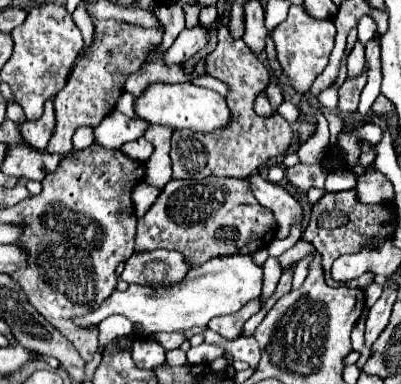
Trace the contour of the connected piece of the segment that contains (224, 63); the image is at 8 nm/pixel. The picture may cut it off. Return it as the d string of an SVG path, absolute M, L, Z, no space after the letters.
M219 22L217 26L219 44L215 52L205 58L205 74L225 82L229 92L225 96L231 112L231 122L217 132L189 132L175 130L171 138L171 160L173 160L173 178L207 178L207 176L231 176L231 178L247 178L269 158L285 154L293 130L291 124L279 114L271 118L261 118L253 110L253 102L257 92L265 88L269 82L269 70L257 60L257 56L249 50L249 46L241 38L233 38L231 32Z

